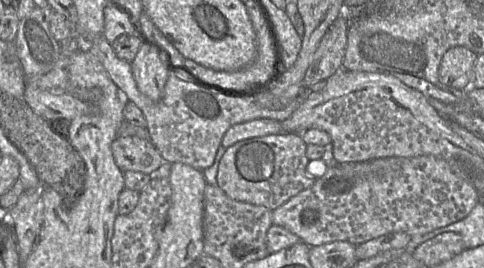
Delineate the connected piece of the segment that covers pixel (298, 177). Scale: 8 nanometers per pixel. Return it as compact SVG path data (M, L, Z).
M301 134L267 135L239 141L226 149L218 166L216 185L233 200L264 206L274 210L316 179L308 173L307 144Z

